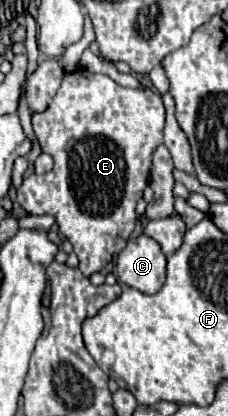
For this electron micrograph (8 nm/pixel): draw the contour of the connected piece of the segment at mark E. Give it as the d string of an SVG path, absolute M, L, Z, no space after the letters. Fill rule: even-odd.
M78 69L64 75L64 81L50 107L44 113L32 115L32 125L42 151L52 155L54 167L50 173L34 173L30 177L24 177L22 185L16 189L16 201L30 215L48 213L56 217L62 235L72 243L74 253L78 255L78 269L86 277L90 277L92 273L102 271L114 259L114 255L126 247L126 241L136 227L138 217L134 213L134 207L142 197L144 187L148 185L152 153L162 143L162 95L148 85L130 89L114 83L108 75Z

